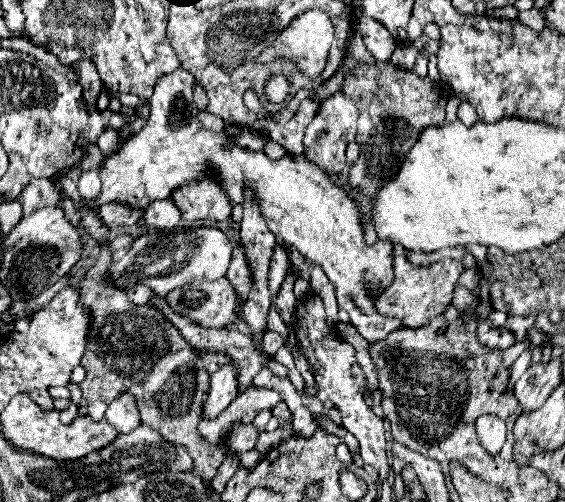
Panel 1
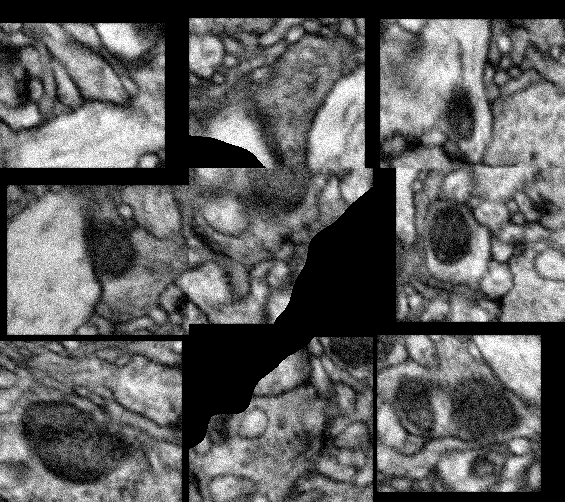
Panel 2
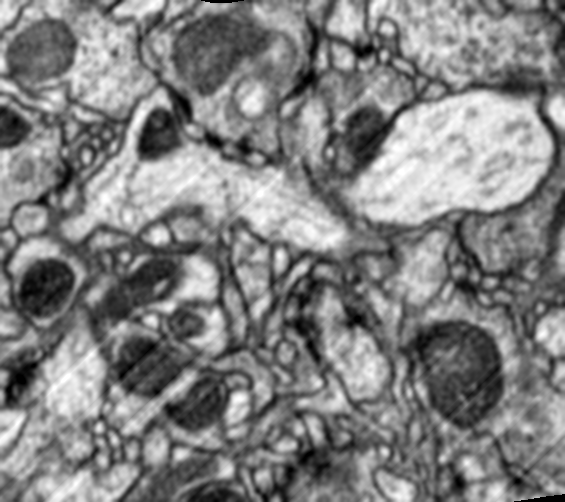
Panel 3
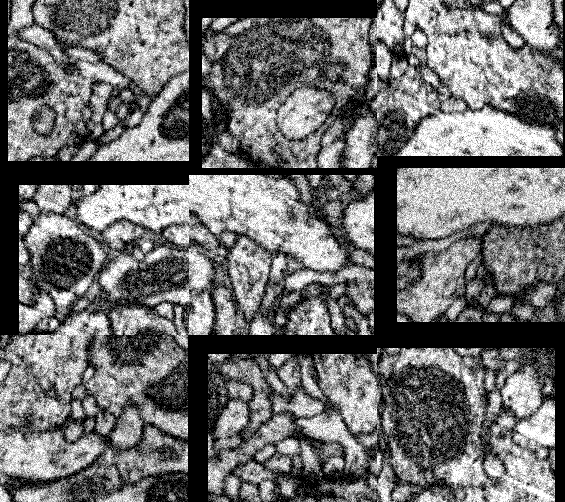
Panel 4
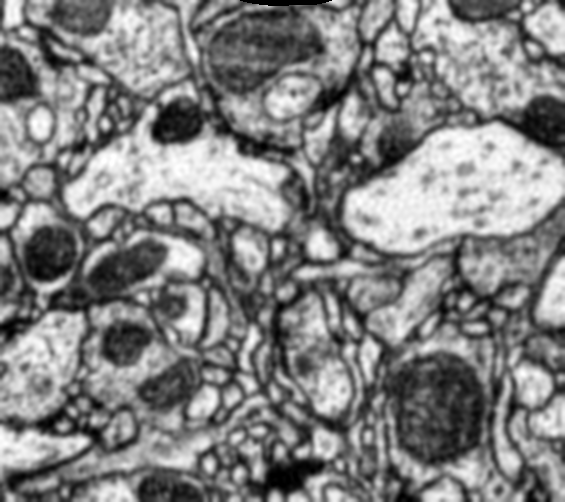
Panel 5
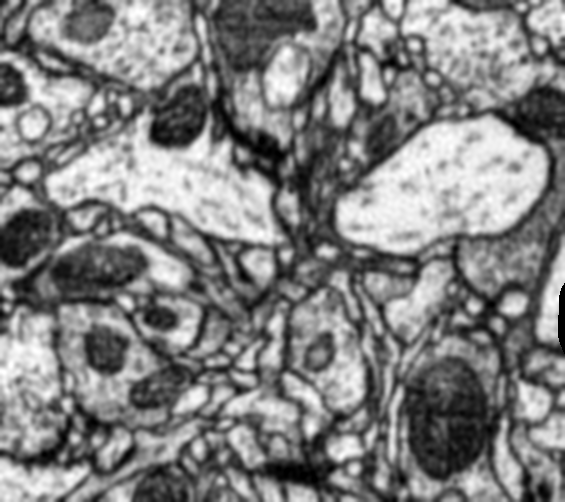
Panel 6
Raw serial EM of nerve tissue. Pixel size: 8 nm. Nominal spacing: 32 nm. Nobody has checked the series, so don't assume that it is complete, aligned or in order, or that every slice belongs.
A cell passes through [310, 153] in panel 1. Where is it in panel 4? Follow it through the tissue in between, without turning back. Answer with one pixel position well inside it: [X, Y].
[361, 144]

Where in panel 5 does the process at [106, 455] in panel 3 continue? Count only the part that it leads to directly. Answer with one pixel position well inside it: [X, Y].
[62, 425]

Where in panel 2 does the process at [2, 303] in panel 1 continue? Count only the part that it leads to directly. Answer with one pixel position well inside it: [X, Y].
[456, 185]

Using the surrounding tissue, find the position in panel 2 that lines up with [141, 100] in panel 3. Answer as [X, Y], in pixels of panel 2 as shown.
[488, 132]

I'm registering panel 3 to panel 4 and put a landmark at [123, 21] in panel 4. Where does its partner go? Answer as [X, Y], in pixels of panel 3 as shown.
[81, 56]

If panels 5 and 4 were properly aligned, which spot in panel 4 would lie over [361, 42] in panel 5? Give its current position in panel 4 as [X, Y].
[373, 51]

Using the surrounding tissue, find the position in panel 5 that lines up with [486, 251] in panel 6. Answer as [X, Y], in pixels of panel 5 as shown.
[492, 250]

